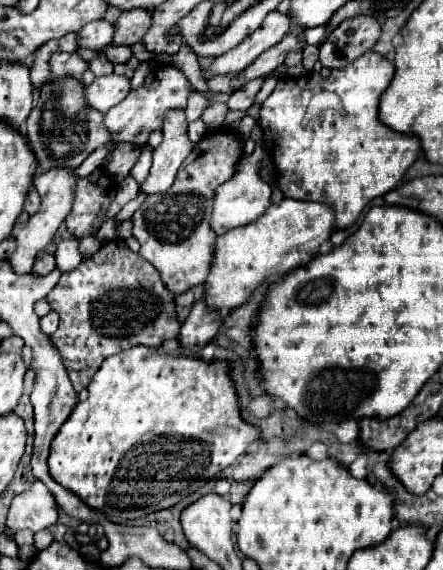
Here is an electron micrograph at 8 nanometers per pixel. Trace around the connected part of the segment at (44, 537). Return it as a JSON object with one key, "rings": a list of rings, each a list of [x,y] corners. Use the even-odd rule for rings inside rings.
{"rings":[[[43,529],[43,531],[37,531],[37,533],[35,533],[35,549],[37,549],[37,551],[47,549],[47,547],[51,545],[51,541],[53,541],[53,537],[51,537],[49,529]]]}

